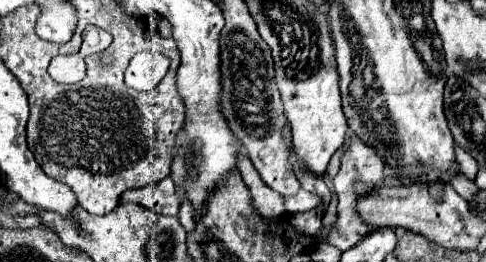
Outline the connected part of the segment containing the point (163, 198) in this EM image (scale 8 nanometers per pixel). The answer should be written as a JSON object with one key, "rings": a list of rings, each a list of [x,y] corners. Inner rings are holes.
{"rings":[[[168,175],[166,179],[162,179],[162,181],[154,183],[154,185],[126,191],[120,201],[140,203],[140,205],[148,207],[150,211],[154,211],[158,215],[176,215],[182,199],[180,199],[180,195],[176,191],[176,185],[174,185],[172,177]]]}

